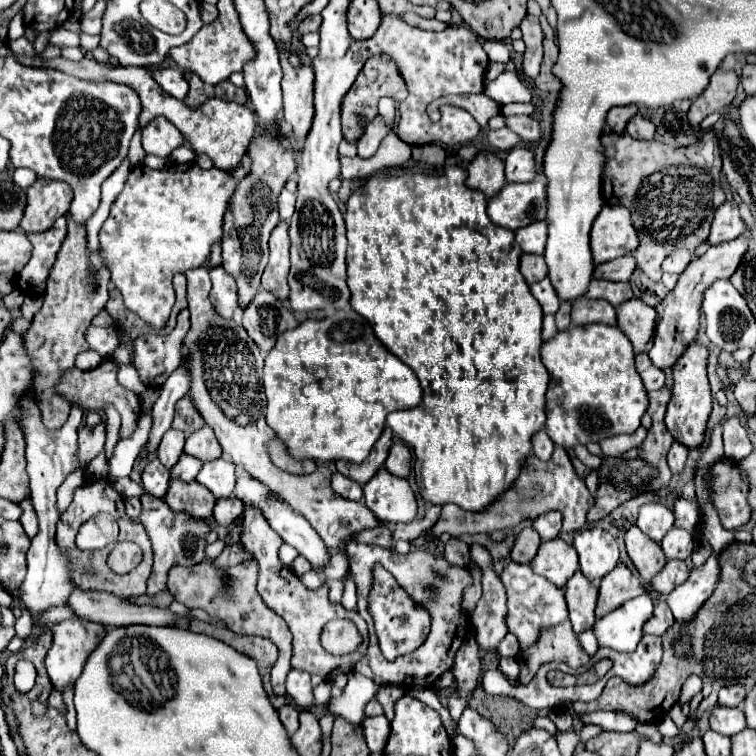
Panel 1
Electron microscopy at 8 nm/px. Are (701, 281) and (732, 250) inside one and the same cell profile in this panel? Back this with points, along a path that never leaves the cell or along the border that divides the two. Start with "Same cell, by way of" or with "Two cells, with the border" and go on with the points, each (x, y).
Same cell, by way of (702, 281)

